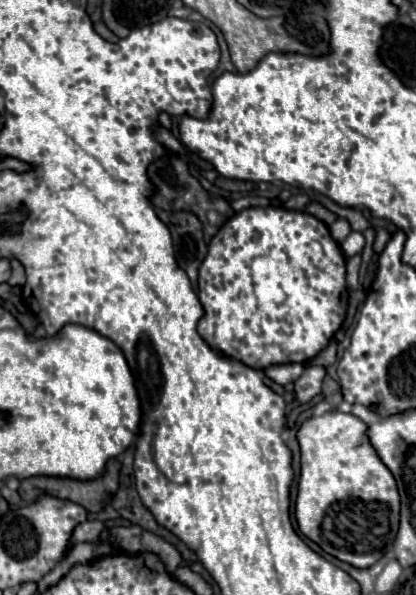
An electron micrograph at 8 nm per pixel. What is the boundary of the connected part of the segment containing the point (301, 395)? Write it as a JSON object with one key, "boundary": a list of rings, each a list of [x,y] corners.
{"boundary":[[[312,366],[312,368],[304,370],[304,374],[294,382],[294,394],[296,394],[298,402],[308,402],[310,398],[314,398],[316,394],[322,392],[324,374],[326,372],[320,366]]]}

